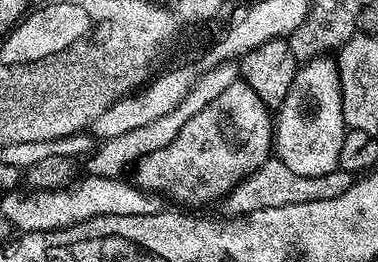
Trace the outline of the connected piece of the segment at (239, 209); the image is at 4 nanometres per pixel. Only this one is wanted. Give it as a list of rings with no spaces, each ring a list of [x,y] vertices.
[[[273,155],[251,175],[242,179],[226,197],[222,197],[219,208],[225,212],[222,214],[226,218],[242,217],[251,211],[263,211],[263,207],[287,207],[287,203],[315,203],[319,199],[335,199],[343,195],[343,191],[347,191],[350,184],[351,175],[340,167],[327,175],[308,177],[291,171],[287,163],[283,163],[280,157]]]

